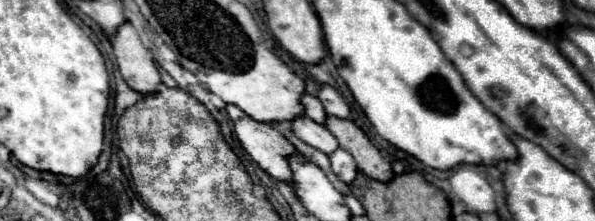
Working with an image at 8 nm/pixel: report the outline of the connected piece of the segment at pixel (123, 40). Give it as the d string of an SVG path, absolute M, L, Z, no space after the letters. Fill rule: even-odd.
M123 23L111 43L127 85L141 95L155 95L161 85L161 75L151 51L145 49L135 27L131 23Z

